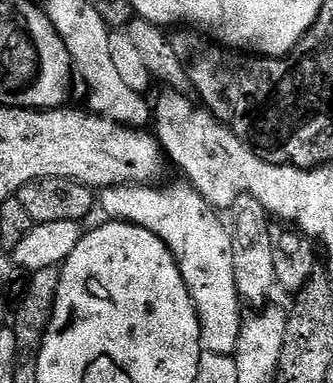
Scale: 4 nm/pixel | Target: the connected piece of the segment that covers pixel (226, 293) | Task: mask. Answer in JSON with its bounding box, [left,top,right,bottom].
[99,184,243,356]

